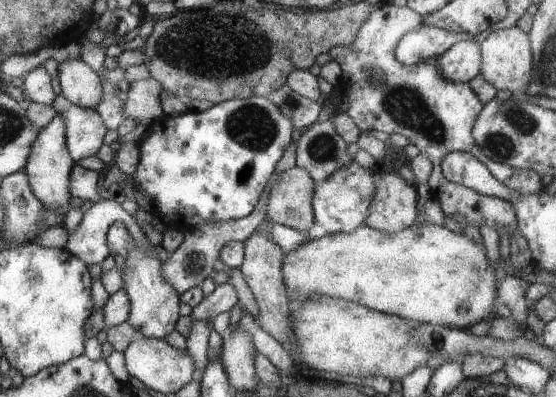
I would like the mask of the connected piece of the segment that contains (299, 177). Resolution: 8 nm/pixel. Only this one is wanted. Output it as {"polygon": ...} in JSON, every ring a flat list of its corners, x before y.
{"polygon":[[298,166,278,175,267,205,272,223,308,232,315,222,311,204,315,184,310,174]]}

